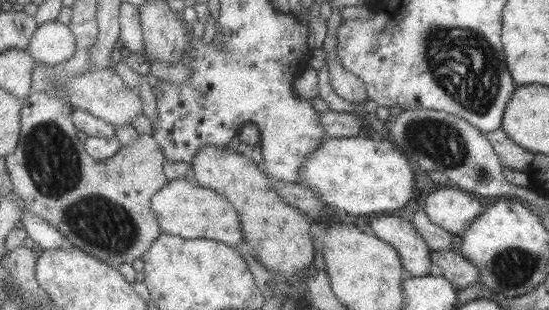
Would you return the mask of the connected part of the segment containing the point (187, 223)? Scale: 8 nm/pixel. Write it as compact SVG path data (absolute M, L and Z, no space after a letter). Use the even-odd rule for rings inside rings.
M185 179L170 180L169 185L154 198L153 209L160 217L164 231L186 239L205 238L223 241L230 247L238 248L245 243L245 228L237 206L220 191Z

